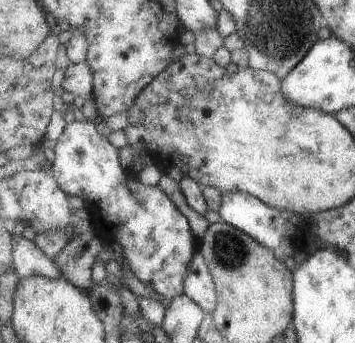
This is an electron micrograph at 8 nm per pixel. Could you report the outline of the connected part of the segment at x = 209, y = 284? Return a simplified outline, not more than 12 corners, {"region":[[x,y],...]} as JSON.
{"region":[[201,249],[189,266],[185,294],[200,313],[218,304],[216,283]]}

